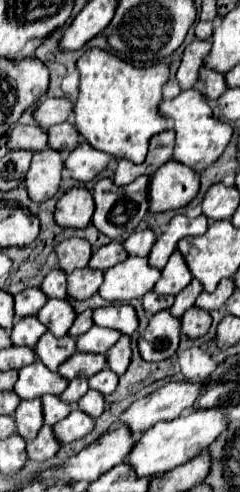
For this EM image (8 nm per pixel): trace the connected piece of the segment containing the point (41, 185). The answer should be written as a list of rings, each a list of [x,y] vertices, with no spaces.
[[[50,148],[36,152],[24,180],[30,200],[44,202],[52,198],[60,186],[62,168],[64,168],[64,160],[60,152],[52,152]]]

